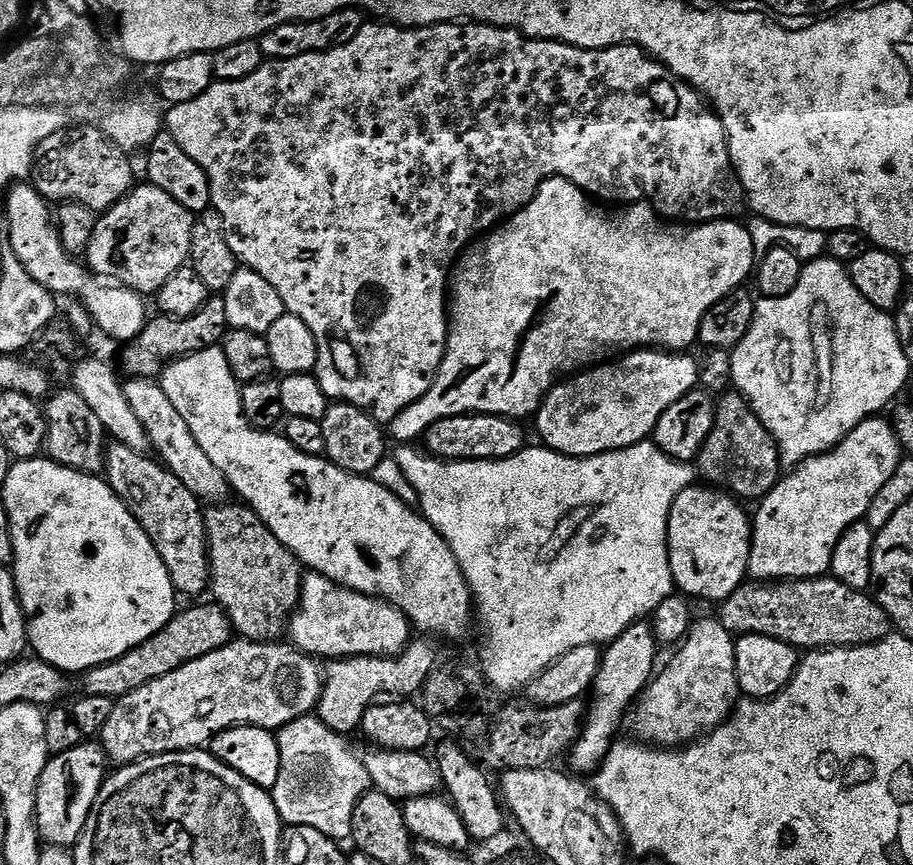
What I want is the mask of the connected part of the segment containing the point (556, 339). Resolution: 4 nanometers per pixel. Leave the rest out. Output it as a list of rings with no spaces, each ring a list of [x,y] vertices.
[[[552,176],[543,180],[540,188],[534,194],[532,201],[523,210],[515,212],[491,232],[481,235],[461,255],[454,268],[454,275],[450,280],[450,323],[448,325],[448,345],[440,363],[440,372],[434,378],[430,390],[418,398],[406,410],[402,410],[392,421],[386,425],[389,437],[400,446],[408,446],[419,441],[434,422],[451,416],[470,416],[474,412],[490,414],[491,416],[508,416],[517,422],[524,422],[535,417],[540,403],[548,396],[552,385],[558,378],[567,377],[581,370],[587,370],[595,365],[611,361],[621,354],[637,350],[688,350],[693,343],[697,343],[702,318],[722,298],[731,292],[737,291],[741,286],[749,283],[754,269],[758,264],[758,257],[754,250],[754,242],[750,242],[750,234],[743,223],[735,219],[714,220],[707,224],[694,224],[689,226],[684,222],[669,222],[661,216],[651,204],[630,204],[620,206],[611,216],[607,207],[601,206],[593,197],[584,192],[574,182],[561,176]]]

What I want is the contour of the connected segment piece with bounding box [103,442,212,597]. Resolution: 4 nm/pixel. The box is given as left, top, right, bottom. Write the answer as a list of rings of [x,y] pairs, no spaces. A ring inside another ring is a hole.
[[[109,443],[108,457],[103,475],[114,494],[130,510],[142,530],[154,542],[154,550],[162,558],[170,574],[170,582],[177,593],[184,596],[200,596],[209,591],[212,582],[212,563],[208,557],[208,531],[204,525],[202,501],[169,468],[151,455],[130,450],[130,446]]]

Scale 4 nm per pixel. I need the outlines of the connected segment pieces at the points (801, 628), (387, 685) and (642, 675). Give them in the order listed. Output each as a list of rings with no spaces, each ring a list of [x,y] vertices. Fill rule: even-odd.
[[[831,574],[816,576],[813,580],[786,580],[751,584],[745,582],[734,594],[719,605],[718,619],[733,634],[778,638],[797,650],[827,650],[829,648],[856,648],[859,644],[876,644],[885,640],[893,631],[892,621],[886,610],[867,591],[846,586]]]
[[[416,638],[409,643],[408,647],[399,656],[349,656],[347,658],[336,658],[331,661],[329,668],[323,669],[324,693],[320,696],[318,705],[318,717],[330,730],[351,734],[356,728],[359,729],[364,722],[366,710],[371,708],[381,698],[412,698],[421,691],[424,683],[430,678],[430,674],[438,666],[436,660],[436,648],[431,639]]]
[[[641,622],[632,624],[617,640],[611,641],[603,649],[594,685],[596,697],[592,704],[590,700],[587,705],[584,727],[570,745],[570,756],[572,752],[572,764],[577,768],[577,773],[595,773],[608,756],[612,745],[617,743],[619,736],[616,735],[620,732],[620,723],[623,722],[628,707],[631,709],[637,703],[641,692],[651,683],[657,671],[656,648],[658,649],[658,641],[653,625]]]

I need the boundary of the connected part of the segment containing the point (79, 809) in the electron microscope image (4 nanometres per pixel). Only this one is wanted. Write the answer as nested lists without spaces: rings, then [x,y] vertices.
[[[96,742],[85,743],[49,759],[46,770],[42,770],[36,795],[36,828],[45,845],[72,846],[80,839],[100,793],[100,785],[106,779],[104,764],[104,750]]]

